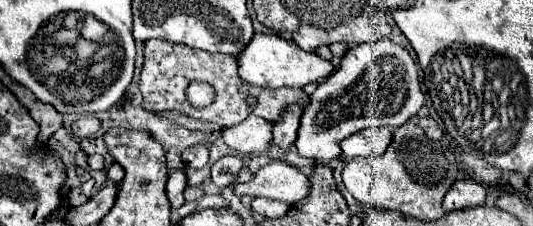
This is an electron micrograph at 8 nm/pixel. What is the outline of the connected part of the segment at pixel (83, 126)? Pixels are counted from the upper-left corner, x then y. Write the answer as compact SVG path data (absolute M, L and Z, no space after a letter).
M82 115L80 119L76 120L72 126L72 133L78 138L87 138L91 137L97 133L101 127L101 120L95 116Z

